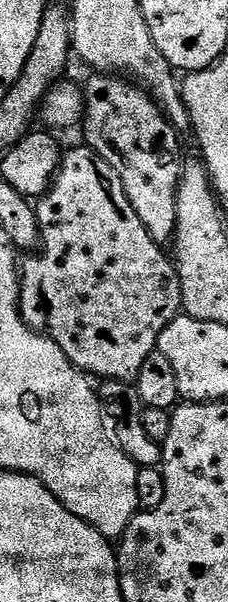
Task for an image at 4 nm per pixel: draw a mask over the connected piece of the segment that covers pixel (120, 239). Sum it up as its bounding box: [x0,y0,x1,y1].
[18,145,182,381]

